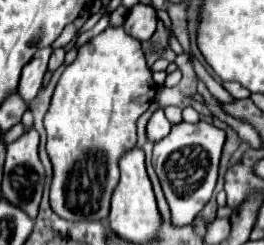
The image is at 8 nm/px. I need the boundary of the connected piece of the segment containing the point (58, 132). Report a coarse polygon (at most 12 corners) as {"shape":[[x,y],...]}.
{"shape":[[108,26],[44,116],[62,218],[108,216],[156,98],[140,42]]}

